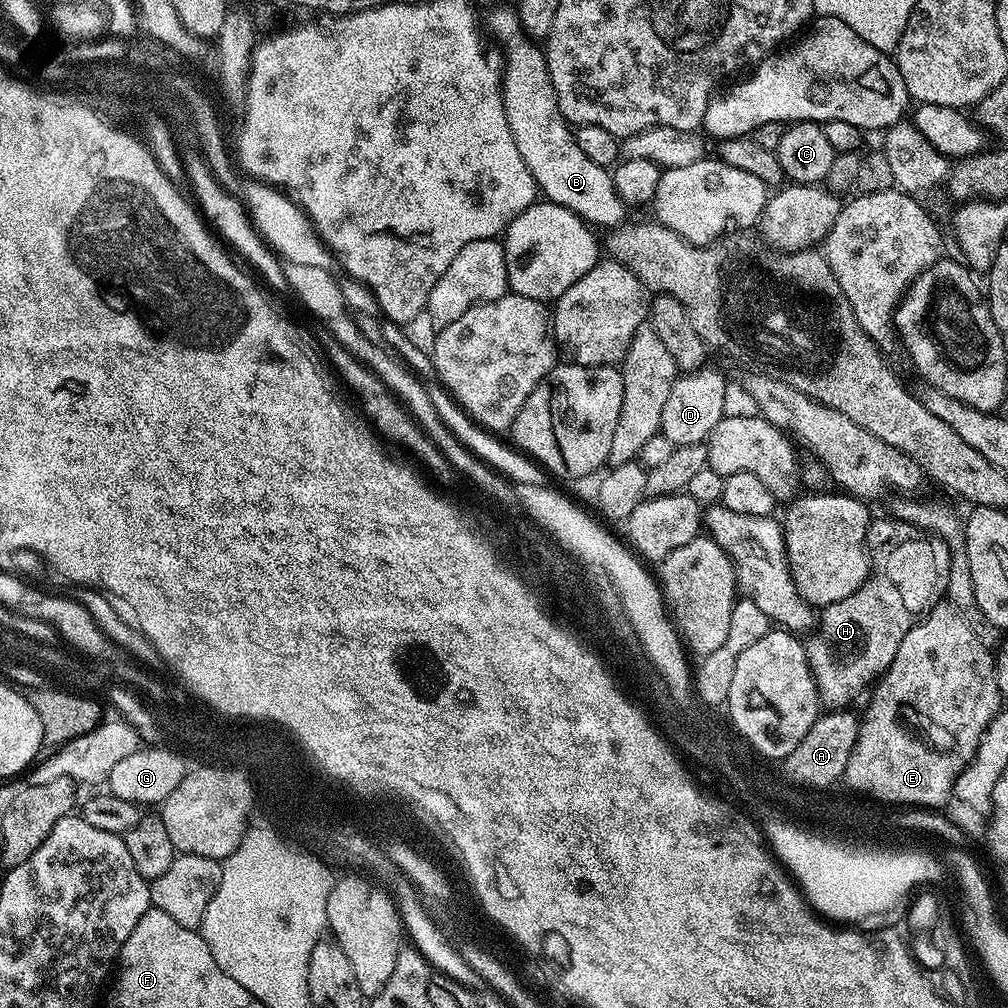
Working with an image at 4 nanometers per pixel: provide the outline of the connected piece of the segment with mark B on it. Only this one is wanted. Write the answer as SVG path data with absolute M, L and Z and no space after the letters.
M496 8L488 16L488 28L492 36L504 47L504 68L502 64L502 91L504 93L504 109L506 110L506 122L510 126L510 134L514 134L514 146L518 146L518 154L522 154L522 162L530 170L530 174L536 180L536 187L544 192L553 204L560 204L569 208L575 216L589 225L601 224L604 230L611 230L625 219L626 205L618 198L612 185L611 171L598 162L590 162L582 149L578 147L576 133L564 119L562 110L558 106L558 98L554 90L554 82L550 78L548 69L548 57L545 49L540 48L539 43L534 42L533 37L524 31L520 25L519 15L508 8Z

